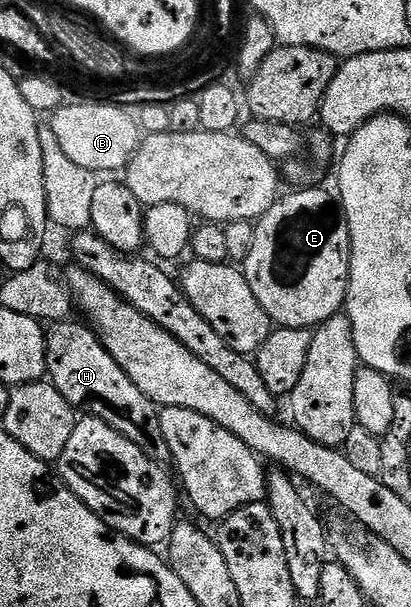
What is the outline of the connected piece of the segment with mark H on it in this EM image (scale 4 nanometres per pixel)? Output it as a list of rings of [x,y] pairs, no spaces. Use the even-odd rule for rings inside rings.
[[[55,322],[46,329],[47,334],[47,376],[50,383],[60,392],[72,408],[90,410],[113,430],[117,430],[129,442],[133,442],[146,456],[158,464],[172,463],[169,442],[161,434],[160,405],[133,386],[133,378],[117,366],[113,354],[86,323]]]

